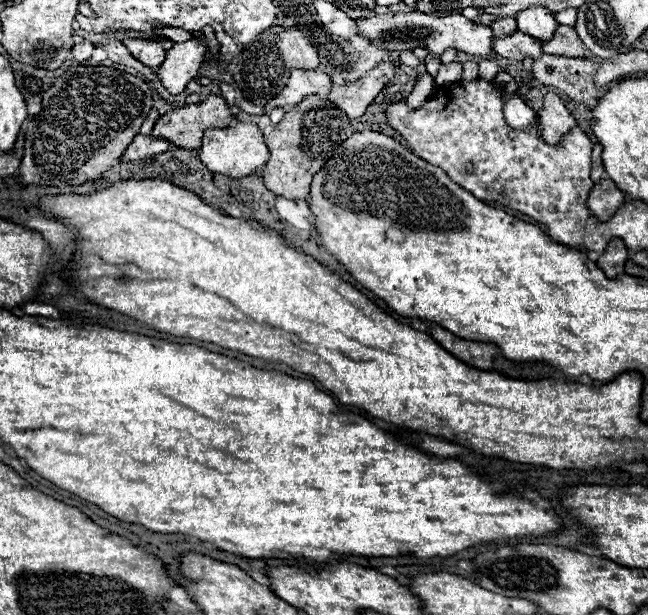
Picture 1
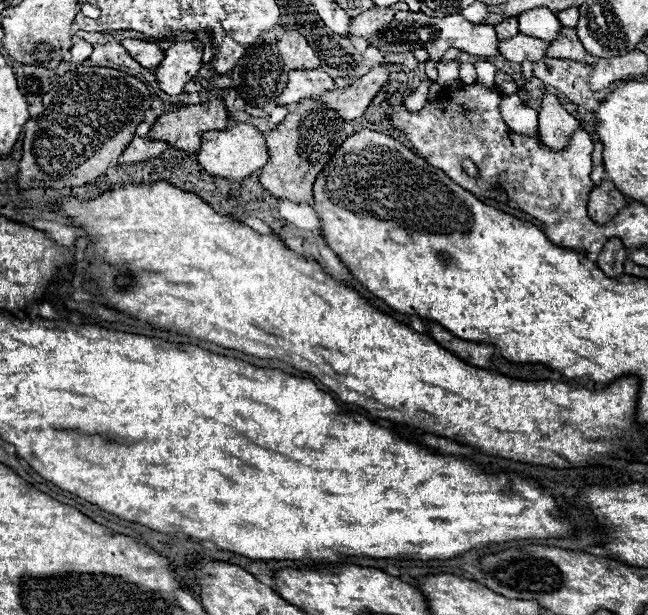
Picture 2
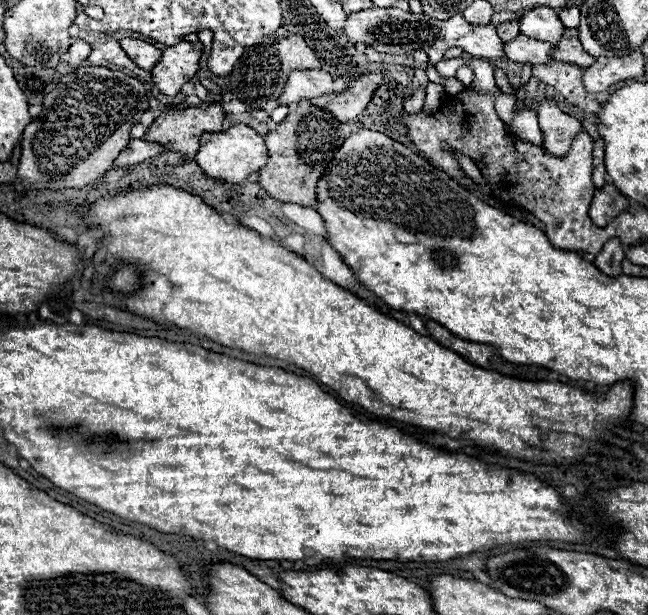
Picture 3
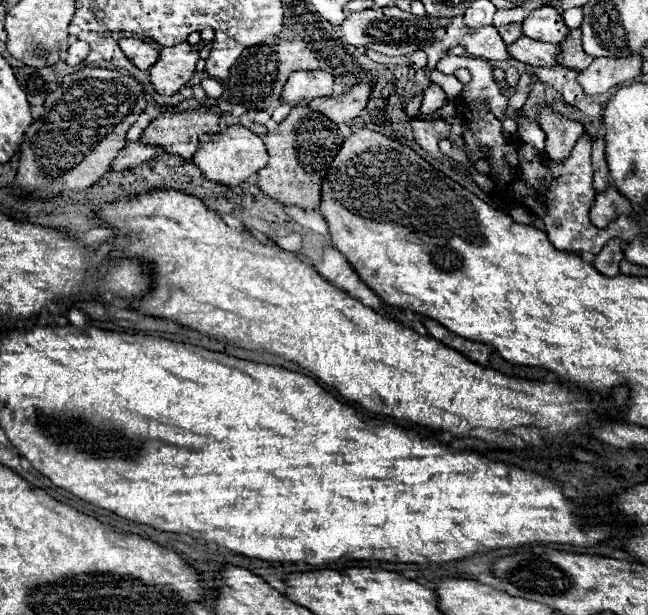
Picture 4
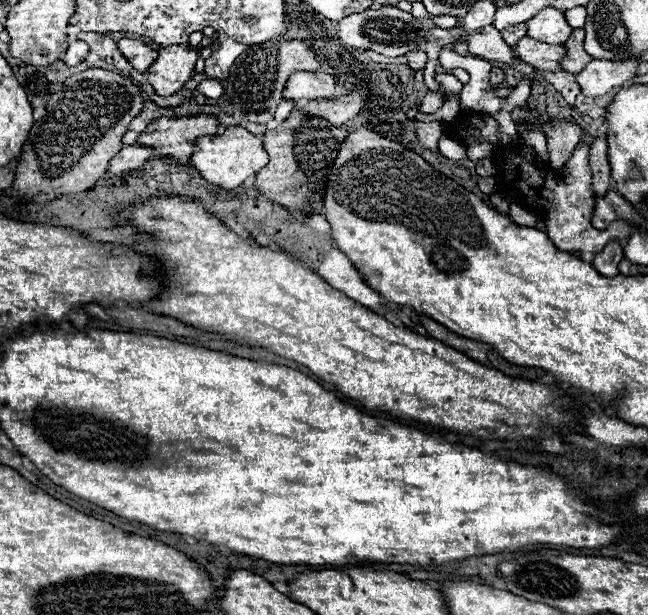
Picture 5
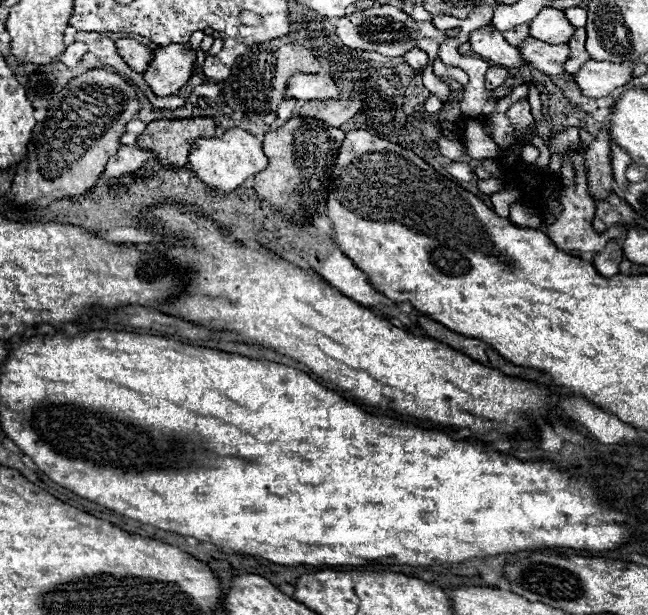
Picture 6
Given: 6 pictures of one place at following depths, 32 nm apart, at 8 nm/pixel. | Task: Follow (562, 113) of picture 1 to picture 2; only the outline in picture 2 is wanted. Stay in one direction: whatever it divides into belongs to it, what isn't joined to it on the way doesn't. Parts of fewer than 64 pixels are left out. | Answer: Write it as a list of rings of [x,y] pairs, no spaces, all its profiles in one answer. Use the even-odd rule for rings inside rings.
[[[544,94],[542,108],[538,110],[538,128],[542,142],[552,150],[564,150],[568,144],[568,138],[576,128],[580,128],[578,120],[570,116],[562,106],[556,106],[554,94]]]

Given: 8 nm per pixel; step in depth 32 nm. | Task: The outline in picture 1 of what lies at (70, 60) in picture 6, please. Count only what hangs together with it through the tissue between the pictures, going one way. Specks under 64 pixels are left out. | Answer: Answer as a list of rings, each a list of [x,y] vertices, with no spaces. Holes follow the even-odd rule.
[[[82,42],[82,44],[76,44],[74,48],[72,48],[72,54],[74,54],[74,60],[78,60],[78,62],[82,62],[82,60],[88,60],[90,56],[92,56],[92,50],[94,50],[94,44],[92,42]]]

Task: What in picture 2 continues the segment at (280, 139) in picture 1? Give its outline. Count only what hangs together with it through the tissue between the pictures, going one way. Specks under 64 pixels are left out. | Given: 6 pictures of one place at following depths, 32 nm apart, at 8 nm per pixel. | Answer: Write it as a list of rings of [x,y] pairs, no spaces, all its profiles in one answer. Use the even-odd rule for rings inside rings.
[[[306,98],[300,104],[296,104],[286,114],[286,118],[266,136],[270,160],[260,172],[262,186],[276,198],[312,204],[314,178],[334,156],[336,148],[348,138],[344,126],[346,120],[342,120],[334,110],[330,110],[318,98]]]

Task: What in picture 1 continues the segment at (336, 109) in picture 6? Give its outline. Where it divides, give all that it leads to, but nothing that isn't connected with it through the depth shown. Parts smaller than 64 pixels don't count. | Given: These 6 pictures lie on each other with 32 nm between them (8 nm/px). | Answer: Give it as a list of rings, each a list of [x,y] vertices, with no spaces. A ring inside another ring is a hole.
[[[382,62],[376,68],[368,70],[360,80],[332,88],[328,100],[332,100],[350,120],[360,118],[374,102],[374,98],[382,92],[382,88],[392,80],[396,66],[400,66],[400,62]]]

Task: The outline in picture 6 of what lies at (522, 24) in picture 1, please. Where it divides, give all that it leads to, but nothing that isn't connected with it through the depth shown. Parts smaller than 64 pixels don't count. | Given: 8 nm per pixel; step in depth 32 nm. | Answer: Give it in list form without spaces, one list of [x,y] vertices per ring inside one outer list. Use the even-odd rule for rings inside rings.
[[[542,8],[528,26],[532,38],[548,44],[566,44],[574,32],[574,26],[566,20],[564,12],[556,8]]]

